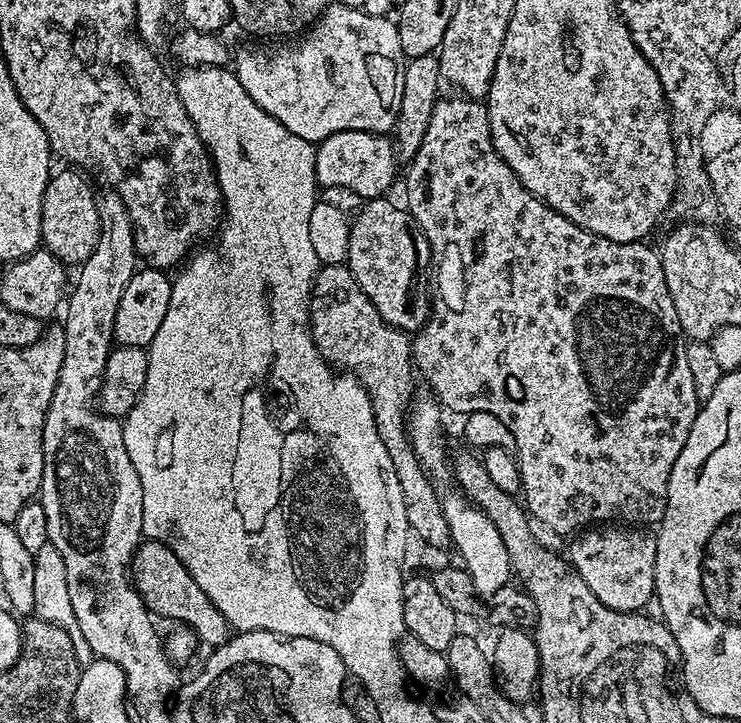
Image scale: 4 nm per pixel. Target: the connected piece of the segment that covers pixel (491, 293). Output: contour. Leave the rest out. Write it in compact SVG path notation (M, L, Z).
M463 94L452 95L456 96L445 95L437 100L434 110L430 114L430 126L426 126L426 138L422 138L422 146L418 146L411 164L407 165L406 168L406 172L408 172L408 204L406 203L406 208L407 211L412 213L412 219L415 220L416 225L420 227L420 231L424 234L426 248L430 253L431 267L432 264L436 267L436 292L434 290L434 295L431 297L431 317L410 340L415 371L419 375L420 372L424 375L425 382L432 387L430 389L431 395L438 401L441 409L448 411L449 408L452 412L460 412L459 414L489 412L494 414L494 418L498 418L498 422L502 422L502 426L506 426L510 430L510 434L514 434L515 455L518 457L520 466L522 500L533 521L545 523L546 526L552 527L561 538L567 537L567 532L573 531L572 533L575 533L577 530L587 529L597 522L623 522L628 526L659 525L668 501L670 470L674 470L674 462L678 462L678 454L682 454L682 446L686 446L686 438L690 438L690 426L694 426L694 418L700 411L702 403L701 397L696 397L696 376L692 373L691 362L688 361L687 346L689 347L689 345L686 343L682 326L678 322L678 310L674 310L674 302L670 298L670 290L666 286L666 274L662 270L660 253L655 247L653 249L647 248L649 245L644 242L635 244L610 242L610 238L602 238L598 234L587 232L582 226L570 222L570 218L555 212L549 204L543 204L538 197L530 194L530 190L526 190L526 186L522 186L522 182L518 182L514 170L510 170L510 166L506 166L506 162L498 154L490 134L487 103Z

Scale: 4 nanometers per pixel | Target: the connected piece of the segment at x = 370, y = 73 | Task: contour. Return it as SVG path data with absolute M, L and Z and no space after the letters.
M332 2L325 8L323 14L317 18L315 25L309 27L303 34L297 35L295 38L285 39L283 42L252 43L256 44L242 49L240 53L238 51L235 53L234 71L238 82L242 82L246 94L250 94L250 98L254 98L254 102L258 102L258 106L262 106L262 110L266 110L271 116L278 118L278 122L282 122L282 126L286 126L286 130L290 130L290 134L294 134L298 138L319 142L330 138L336 132L345 132L346 130L388 134L395 129L396 119L402 106L402 82L404 81L404 65L406 63L402 42L398 42L395 19L388 16L375 17L366 14L363 8L347 8L338 2Z

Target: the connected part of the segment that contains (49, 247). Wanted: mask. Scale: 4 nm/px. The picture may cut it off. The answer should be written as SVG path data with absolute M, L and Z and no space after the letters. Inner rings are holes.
M68 170L72 172L57 171L51 177L44 191L42 198L42 230L40 238L43 247L50 254L54 254L65 266L79 266L84 263L86 258L90 258L92 251L98 246L98 238L100 237L100 219L98 218L98 206L96 205L96 196L92 188L83 180L81 173L76 170Z

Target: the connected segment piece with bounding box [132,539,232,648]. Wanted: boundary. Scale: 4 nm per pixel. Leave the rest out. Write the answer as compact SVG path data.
M145 539L133 556L132 577L136 591L144 599L144 605L155 617L176 620L175 623L186 625L203 645L206 643L210 648L220 647L231 639L230 623L206 597L171 545Z

